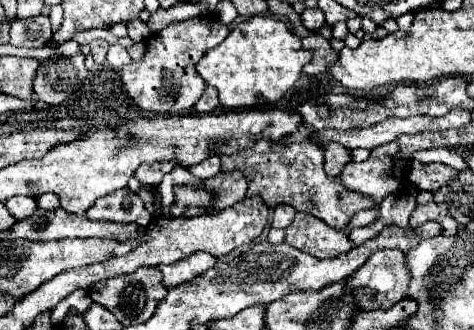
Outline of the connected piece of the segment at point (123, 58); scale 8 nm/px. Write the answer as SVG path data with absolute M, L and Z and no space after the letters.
M110 46L110 50L108 50L108 64L110 66L122 68L122 66L126 66L130 62L132 62L132 58L128 56L126 48L122 48L122 46Z

